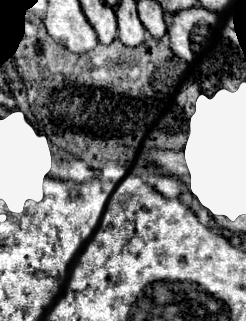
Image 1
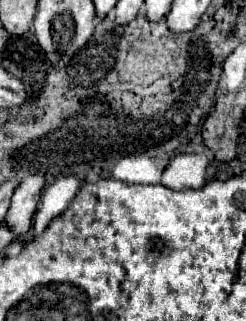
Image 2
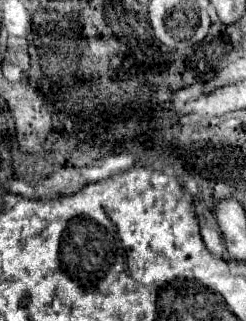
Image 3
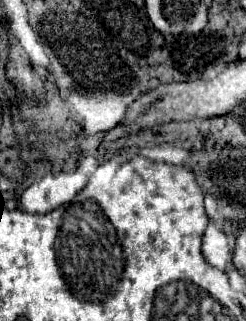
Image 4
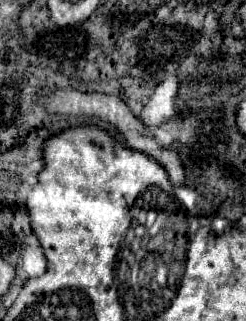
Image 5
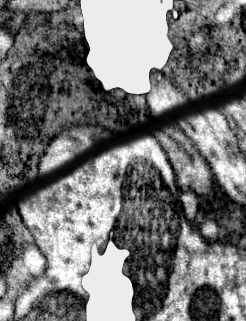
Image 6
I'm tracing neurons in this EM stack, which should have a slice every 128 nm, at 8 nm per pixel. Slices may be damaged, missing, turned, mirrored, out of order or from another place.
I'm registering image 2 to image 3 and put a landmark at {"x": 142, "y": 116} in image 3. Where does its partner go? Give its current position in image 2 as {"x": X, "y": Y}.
{"x": 103, "y": 116}

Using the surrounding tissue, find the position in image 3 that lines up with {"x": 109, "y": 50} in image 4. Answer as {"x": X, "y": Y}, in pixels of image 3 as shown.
{"x": 109, "y": 50}

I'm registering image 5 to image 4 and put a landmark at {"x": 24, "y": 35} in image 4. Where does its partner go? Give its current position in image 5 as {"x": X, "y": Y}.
{"x": 221, "y": 35}

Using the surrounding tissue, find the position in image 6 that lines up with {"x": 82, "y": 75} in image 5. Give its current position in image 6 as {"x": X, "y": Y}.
{"x": 91, "y": 93}

